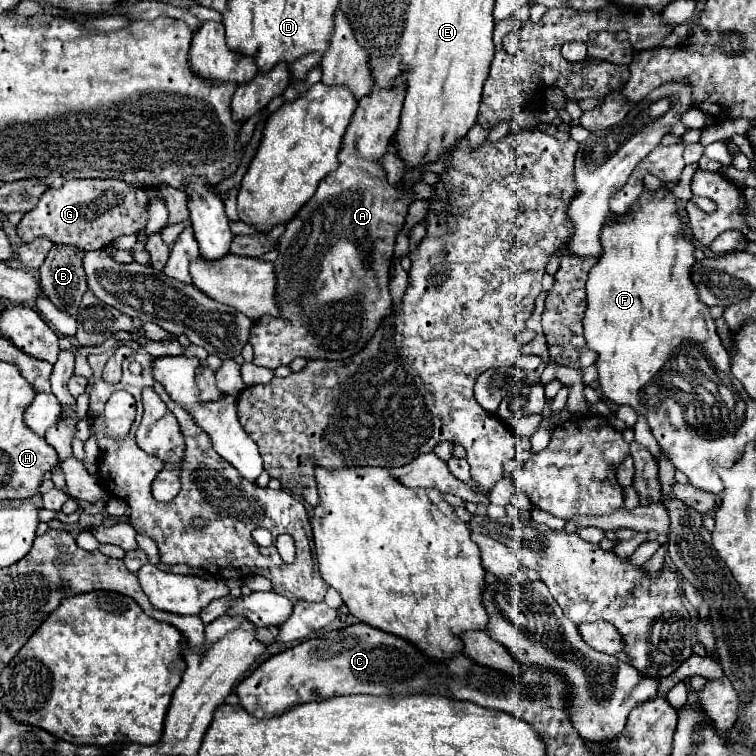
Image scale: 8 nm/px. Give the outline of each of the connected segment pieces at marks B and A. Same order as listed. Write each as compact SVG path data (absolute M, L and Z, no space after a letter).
M52 245L44 265L40 267L40 281L48 299L70 315L76 315L82 295L86 293L86 273L82 265L84 249L76 245Z
M406 83L396 87L374 87L370 95L358 101L358 109L346 129L340 149L340 167L328 173L314 197L288 221L284 235L278 239L278 259L274 267L278 271L278 305L282 305L282 317L262 317L250 331L250 345L254 347L252 363L258 367L276 369L290 365L296 357L306 359L346 359L358 353L378 329L380 321L392 313L392 297L388 291L388 269L394 257L394 237L404 225L404 217L412 199L430 199L432 189L420 181L412 185L408 193L394 187L386 179L386 171L380 163L390 139L400 125L400 109L406 95Z

